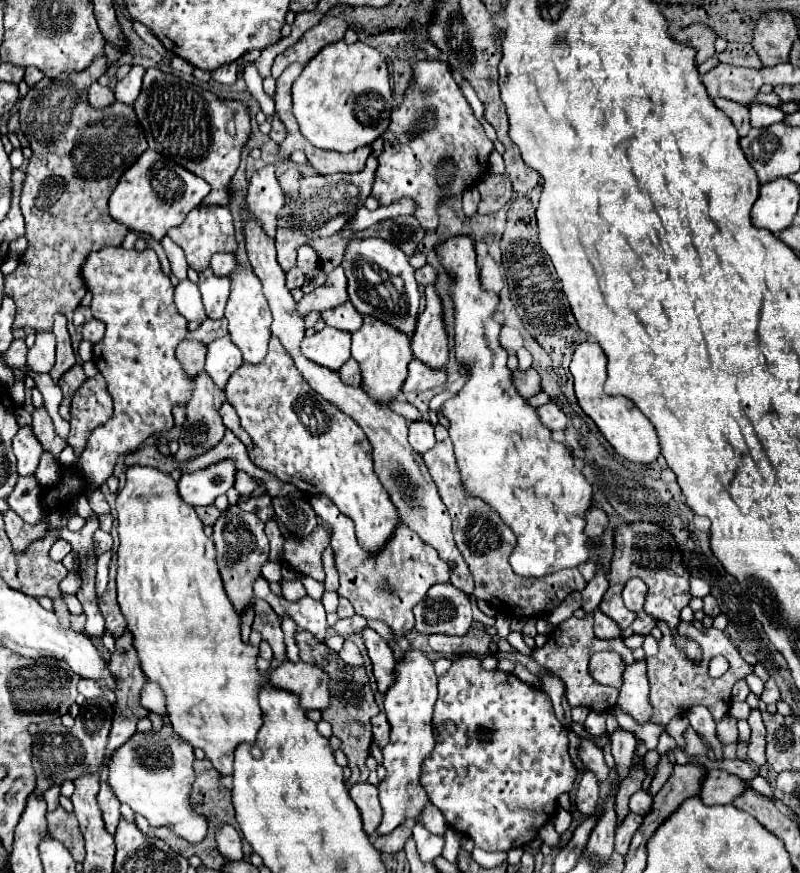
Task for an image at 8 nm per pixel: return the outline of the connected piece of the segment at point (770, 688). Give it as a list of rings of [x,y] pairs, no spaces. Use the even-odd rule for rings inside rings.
[[[769,679],[769,681],[765,683],[765,691],[761,693],[761,701],[763,701],[765,705],[769,705],[769,703],[777,703],[779,699],[781,699],[779,687],[777,687],[777,683],[775,683],[773,679]]]

